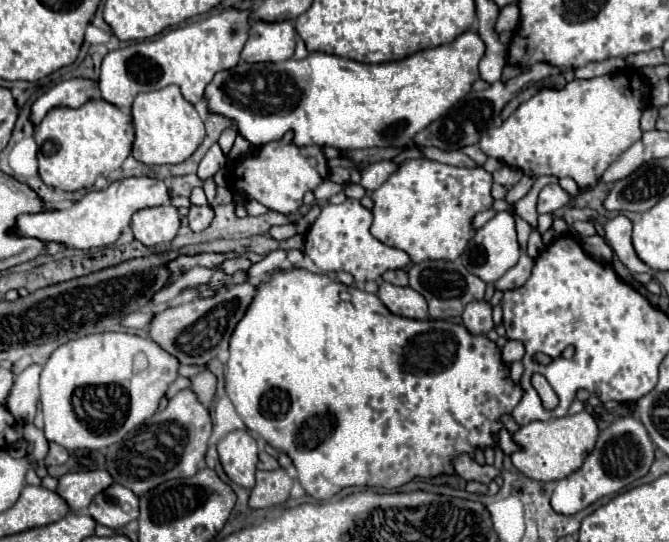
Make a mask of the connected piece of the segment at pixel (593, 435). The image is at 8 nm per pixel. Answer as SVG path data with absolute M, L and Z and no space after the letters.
M580 412L576 416L564 416L556 420L546 422L530 422L522 426L512 438L522 446L520 452L512 454L512 464L516 470L520 470L524 476L540 482L556 482L562 480L574 470L582 468L582 462L586 460L586 454L594 450L594 442L598 440L598 424L588 412Z

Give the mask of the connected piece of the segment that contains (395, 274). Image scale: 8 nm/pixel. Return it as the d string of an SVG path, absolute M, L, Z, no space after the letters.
M388 270L386 274L382 274L382 278L390 284L396 284L396 286L408 286L406 270Z

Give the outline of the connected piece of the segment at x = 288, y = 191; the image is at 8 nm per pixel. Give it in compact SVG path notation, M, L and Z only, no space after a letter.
M286 134L282 142L268 142L254 154L242 158L236 166L232 164L228 174L230 190L238 190L246 198L254 198L268 210L280 214L292 214L302 206L302 198L308 190L316 190L318 184L328 180L328 160L320 146L294 146L292 134Z

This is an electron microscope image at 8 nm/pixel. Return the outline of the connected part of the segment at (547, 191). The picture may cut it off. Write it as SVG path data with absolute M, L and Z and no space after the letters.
M548 184L542 188L538 196L538 214L552 214L558 208L566 206L570 196L558 186L558 184Z

